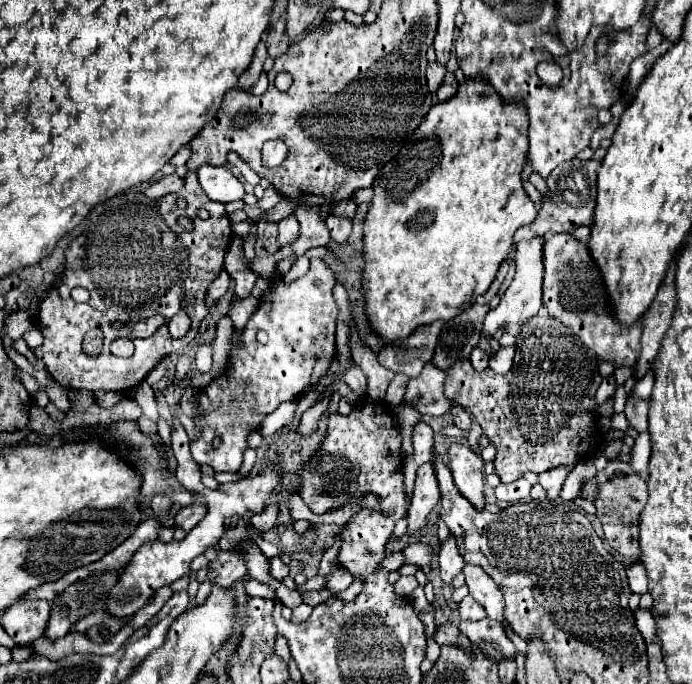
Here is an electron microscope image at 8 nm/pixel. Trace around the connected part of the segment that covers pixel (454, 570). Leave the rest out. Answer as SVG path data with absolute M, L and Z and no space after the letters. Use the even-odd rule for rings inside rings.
M448 537L438 551L438 565L440 565L440 577L446 583L452 583L452 579L462 571L464 561L460 559L460 553L456 551L456 541Z

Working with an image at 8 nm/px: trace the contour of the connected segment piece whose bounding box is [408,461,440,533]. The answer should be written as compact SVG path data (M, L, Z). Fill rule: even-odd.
M428 461L418 469L416 475L414 497L408 511L408 533L414 533L418 527L422 527L424 519L436 507L438 501L440 501L440 489L438 489L434 463Z

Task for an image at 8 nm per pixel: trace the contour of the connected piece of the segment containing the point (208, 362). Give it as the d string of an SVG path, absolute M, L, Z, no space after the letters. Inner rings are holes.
M204 343L196 349L196 355L194 355L194 365L200 373L208 373L212 367L212 345L214 343Z

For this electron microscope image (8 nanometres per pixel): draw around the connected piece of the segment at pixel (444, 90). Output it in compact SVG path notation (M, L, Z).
M446 73L444 83L440 85L440 89L438 89L436 97L438 97L440 101L448 101L450 97L454 97L454 95L456 95L456 91L458 91L458 81L456 81L456 77L454 77L452 73Z

